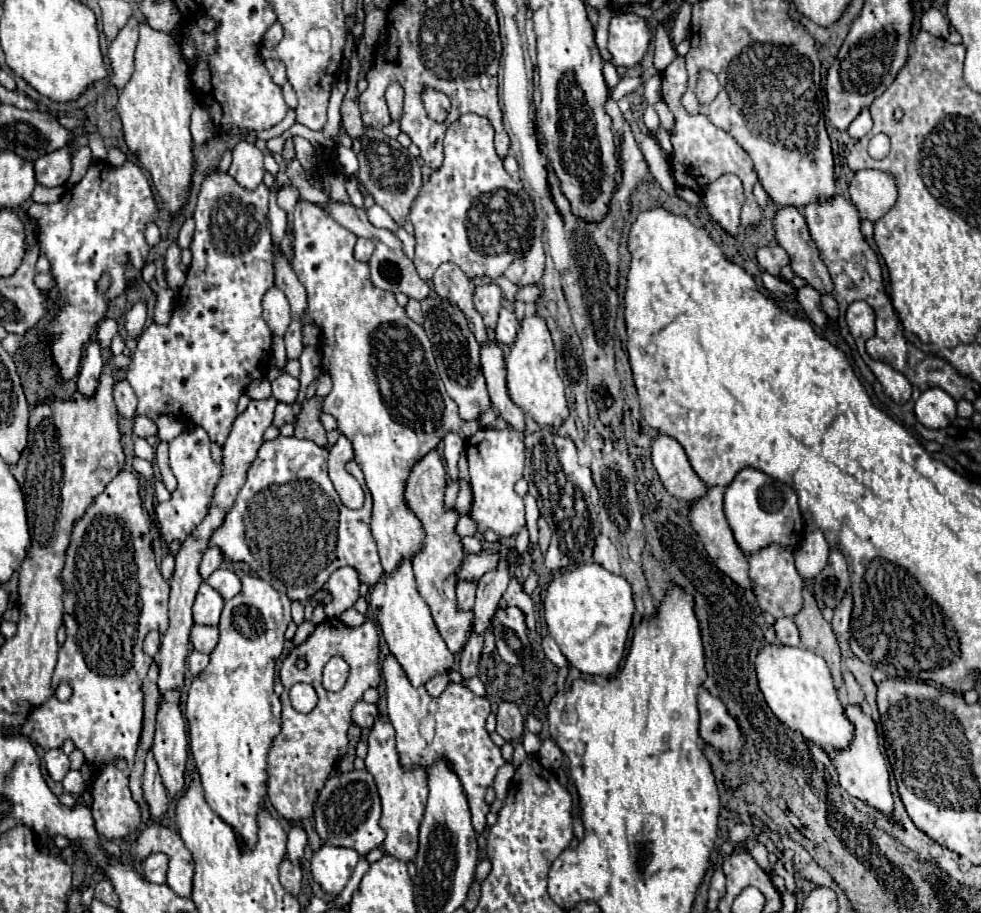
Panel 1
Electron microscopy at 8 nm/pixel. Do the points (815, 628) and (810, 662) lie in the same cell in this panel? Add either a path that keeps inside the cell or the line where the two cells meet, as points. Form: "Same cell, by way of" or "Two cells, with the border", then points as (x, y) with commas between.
Two cells, with the border (801, 646), (813, 651), (816, 655), (820, 655), (820, 657), (826, 660), (834, 685), (840, 691)

